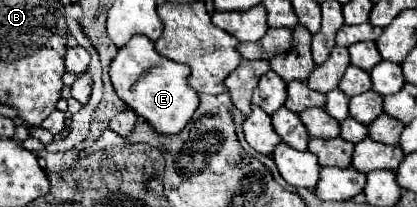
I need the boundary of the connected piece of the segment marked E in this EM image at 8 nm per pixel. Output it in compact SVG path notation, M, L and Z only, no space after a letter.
M133 35L133 39L119 49L111 63L111 83L119 95L139 117L149 121L157 133L173 135L181 131L193 117L199 95L187 83L189 65L175 63L155 51L155 43L145 35Z

